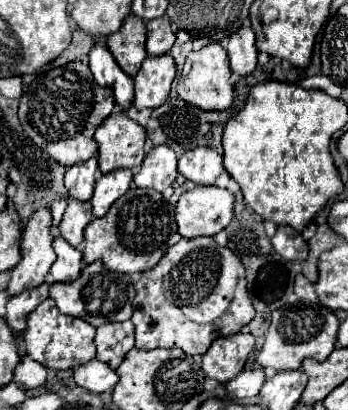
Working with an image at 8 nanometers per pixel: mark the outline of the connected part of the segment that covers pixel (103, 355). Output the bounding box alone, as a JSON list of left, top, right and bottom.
[95,323,133,369]

